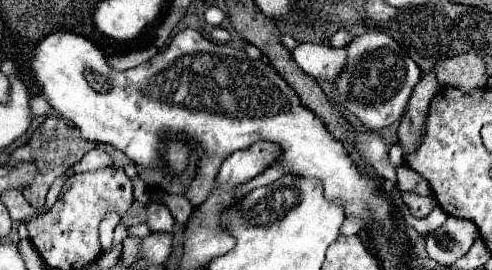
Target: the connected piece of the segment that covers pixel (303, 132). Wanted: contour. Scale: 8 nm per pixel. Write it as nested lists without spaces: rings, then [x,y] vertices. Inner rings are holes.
[[[187,27],[173,37],[173,41],[167,45],[165,51],[159,51],[149,61],[127,71],[113,71],[105,63],[103,53],[89,39],[69,31],[55,31],[35,45],[35,53],[31,59],[31,73],[35,81],[41,85],[41,93],[49,101],[49,105],[61,117],[73,121],[75,127],[81,129],[83,139],[91,143],[113,145],[115,149],[123,151],[139,165],[163,167],[161,143],[165,135],[171,137],[171,133],[185,133],[191,139],[195,137],[207,155],[205,159],[201,159],[197,177],[191,181],[191,187],[185,193],[191,199],[193,207],[203,203],[207,193],[211,193],[215,175],[225,157],[229,157],[233,151],[247,149],[255,141],[267,139],[277,147],[281,147],[283,151],[277,163],[285,163],[291,173],[299,173],[303,177],[317,177],[323,183],[325,195],[329,199],[343,197],[347,217],[355,217],[365,223],[377,221],[387,231],[395,229],[395,221],[391,219],[391,211],[393,211],[391,205],[377,191],[375,183],[371,183],[371,179],[361,175],[361,171],[355,167],[353,159],[345,151],[343,143],[339,143],[333,135],[329,135],[321,119],[317,119],[307,107],[301,105],[295,91],[281,79],[281,75],[269,63],[249,59],[245,49],[233,49],[229,45],[211,43],[195,29]]]

